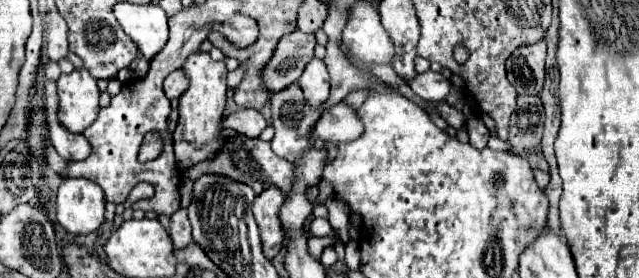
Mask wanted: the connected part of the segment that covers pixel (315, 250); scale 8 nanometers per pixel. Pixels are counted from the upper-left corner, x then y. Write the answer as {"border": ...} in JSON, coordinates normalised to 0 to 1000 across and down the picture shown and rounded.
{"border":[[[484,853],[484,917],[499,939],[499,932],[502,932],[502,903],[505,903],[512,881],[518,881],[518,874],[521,874],[518,853],[505,853],[505,860]]]}

